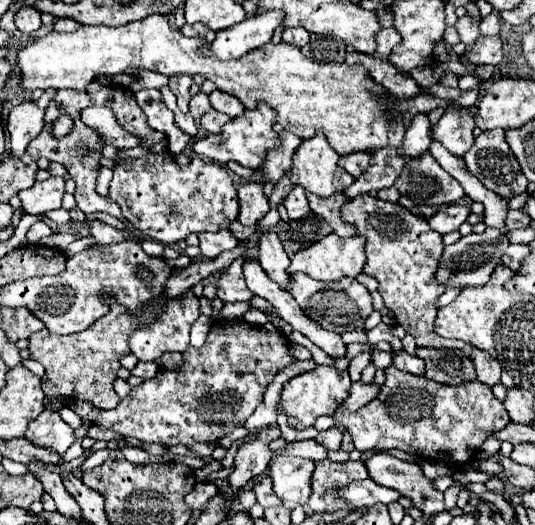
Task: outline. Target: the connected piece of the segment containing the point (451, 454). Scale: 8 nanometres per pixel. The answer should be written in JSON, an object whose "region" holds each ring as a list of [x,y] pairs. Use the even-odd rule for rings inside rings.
{"region":[[[394,365],[386,369],[386,383],[374,401],[358,411],[340,407],[334,415],[348,429],[354,447],[362,453],[370,449],[400,449],[410,455],[446,463],[454,469],[468,465],[482,441],[492,431],[510,423],[502,401],[492,395],[488,385],[478,381],[456,387],[442,385],[426,377],[402,373],[400,369],[394,369]]]}

